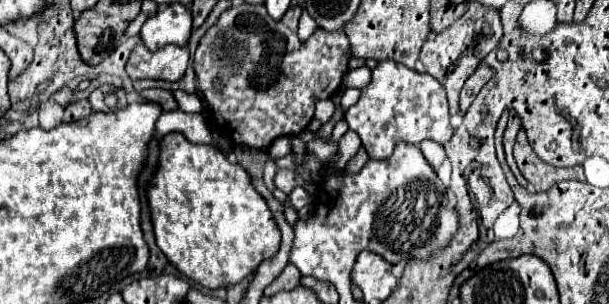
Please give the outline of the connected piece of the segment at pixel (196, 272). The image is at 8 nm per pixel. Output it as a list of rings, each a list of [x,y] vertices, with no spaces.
[[[180,133],[166,135],[148,201],[160,251],[182,275],[202,287],[236,285],[278,251],[280,229],[264,197],[252,187],[250,175],[212,145],[188,143]]]

